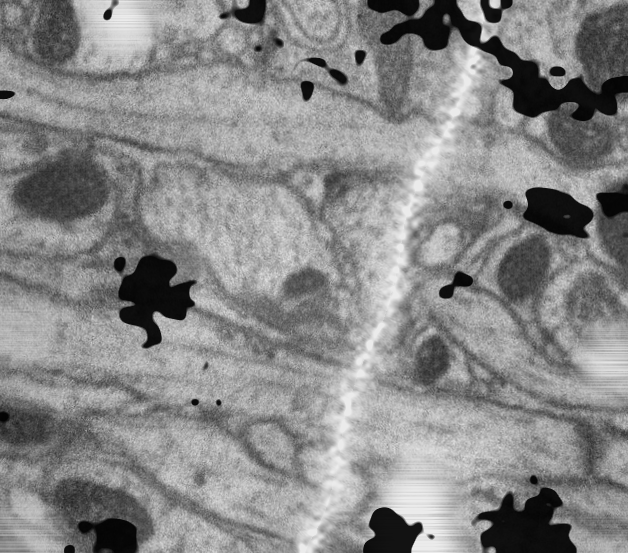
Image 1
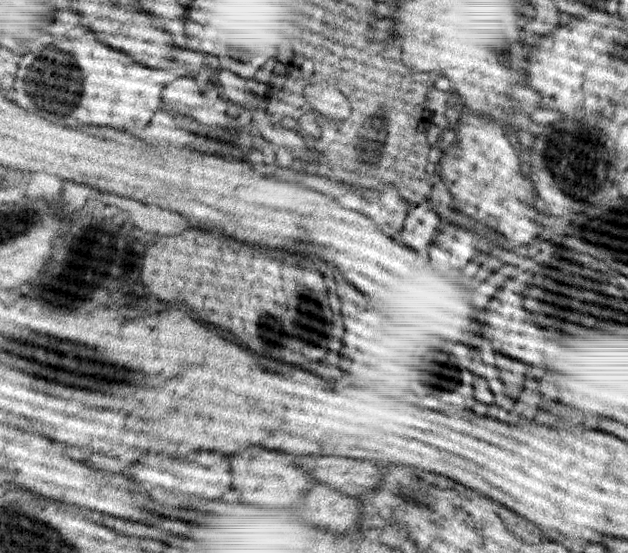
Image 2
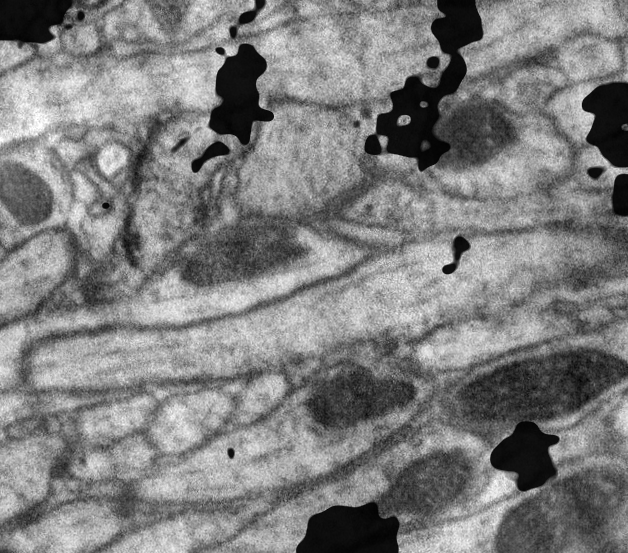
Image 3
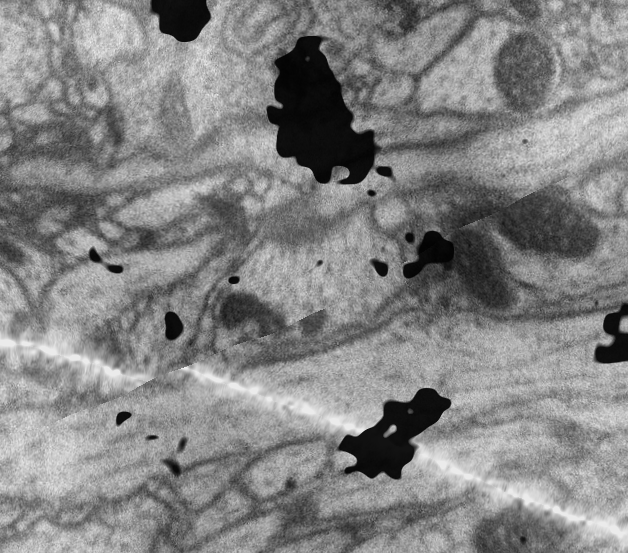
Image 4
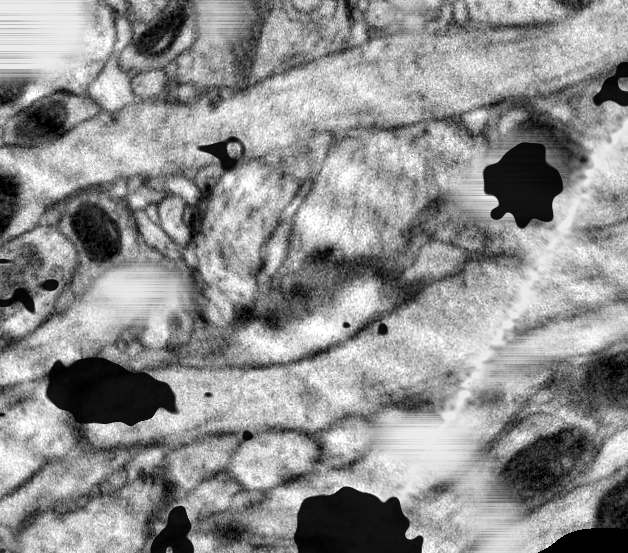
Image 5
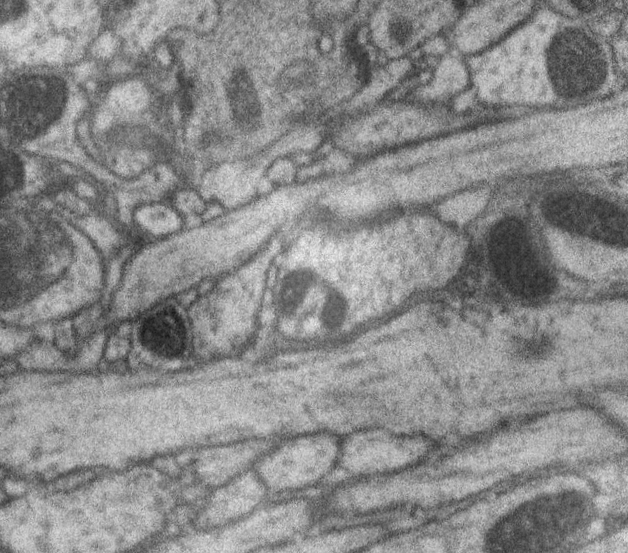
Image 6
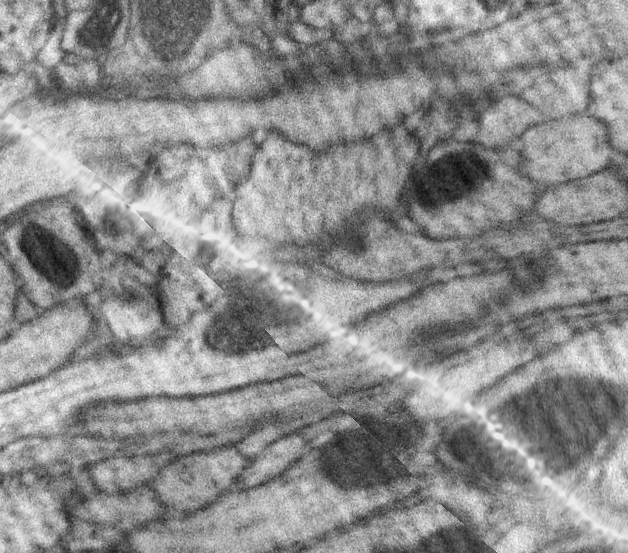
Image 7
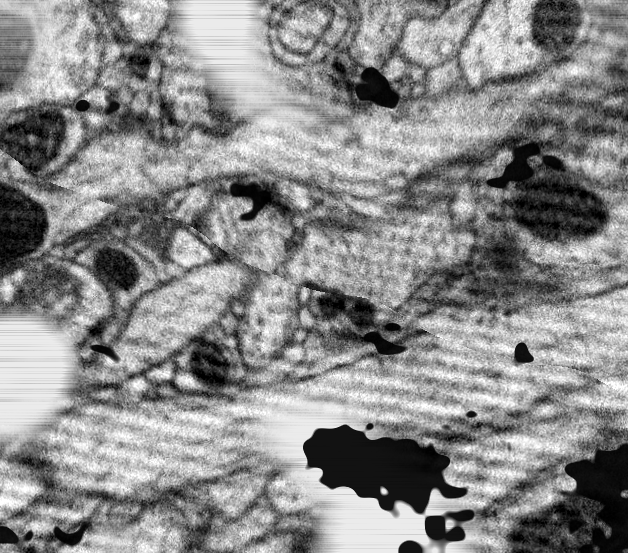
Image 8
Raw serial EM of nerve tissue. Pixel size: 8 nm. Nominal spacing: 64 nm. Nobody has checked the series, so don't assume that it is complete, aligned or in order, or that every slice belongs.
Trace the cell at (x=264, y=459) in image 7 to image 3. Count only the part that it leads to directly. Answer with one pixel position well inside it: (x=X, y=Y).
(x=264, y=394)

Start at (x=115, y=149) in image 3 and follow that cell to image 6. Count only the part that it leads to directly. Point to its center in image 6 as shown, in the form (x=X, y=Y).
(x=160, y=220)

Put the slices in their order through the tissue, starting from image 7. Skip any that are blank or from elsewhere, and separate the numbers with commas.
7, 3, 5, 1, 8, 4, 6, 2

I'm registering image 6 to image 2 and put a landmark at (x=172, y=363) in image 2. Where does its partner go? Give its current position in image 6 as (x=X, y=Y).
(x=424, y=357)

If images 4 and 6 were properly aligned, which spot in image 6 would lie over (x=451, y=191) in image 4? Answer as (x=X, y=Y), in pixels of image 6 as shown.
(x=523, y=171)

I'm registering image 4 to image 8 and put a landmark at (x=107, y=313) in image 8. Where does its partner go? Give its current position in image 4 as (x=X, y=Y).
(x=10, y=299)

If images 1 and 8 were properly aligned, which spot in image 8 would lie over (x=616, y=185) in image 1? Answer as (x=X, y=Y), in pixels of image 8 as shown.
(x=19, y=196)

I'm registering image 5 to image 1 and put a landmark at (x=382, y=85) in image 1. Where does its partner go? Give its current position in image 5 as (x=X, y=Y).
(x=257, y=63)

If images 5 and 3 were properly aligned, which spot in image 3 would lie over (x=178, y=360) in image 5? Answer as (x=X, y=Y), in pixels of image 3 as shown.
(x=114, y=317)

